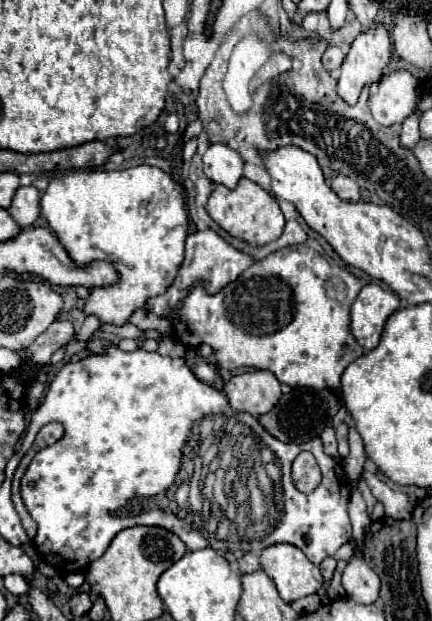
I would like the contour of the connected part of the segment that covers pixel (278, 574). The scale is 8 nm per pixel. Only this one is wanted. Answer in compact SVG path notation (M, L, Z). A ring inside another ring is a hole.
M275 543L261 551L261 567L275 581L277 591L285 603L317 593L323 585L319 567L313 565L305 553L289 543Z

